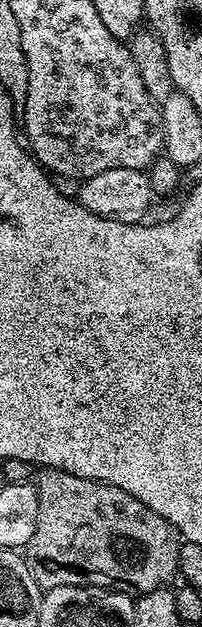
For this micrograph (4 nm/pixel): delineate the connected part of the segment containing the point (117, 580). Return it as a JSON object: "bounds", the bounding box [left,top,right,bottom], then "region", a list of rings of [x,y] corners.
{"bounds":[25,468,179,594],"region":[[[56,468],[39,472],[37,487],[37,530],[29,538],[25,559],[40,589],[81,586],[142,594],[176,579],[179,532],[161,514],[149,510],[145,502],[133,498],[133,494]]]}

